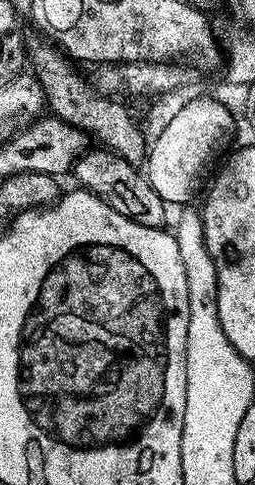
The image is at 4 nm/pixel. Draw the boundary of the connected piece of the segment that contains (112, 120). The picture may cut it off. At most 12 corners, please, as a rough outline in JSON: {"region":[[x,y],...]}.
{"region":[[41,36],[24,57],[49,112],[141,166],[148,137]]}

